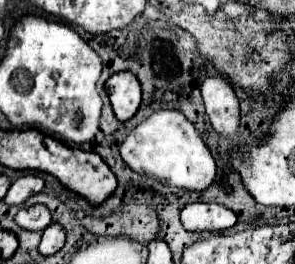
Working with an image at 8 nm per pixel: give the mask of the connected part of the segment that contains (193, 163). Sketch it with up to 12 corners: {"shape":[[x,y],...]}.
{"shape":[[158,109],[120,145],[132,171],[204,191],[216,163],[194,125]]}

